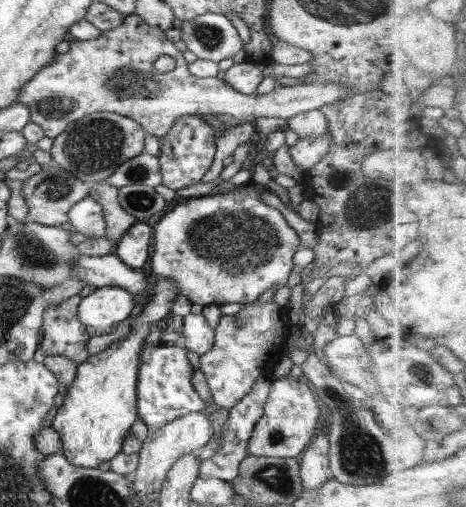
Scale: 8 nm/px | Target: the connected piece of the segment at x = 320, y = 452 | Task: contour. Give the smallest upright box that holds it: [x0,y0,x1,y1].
[299,434,328,490]

